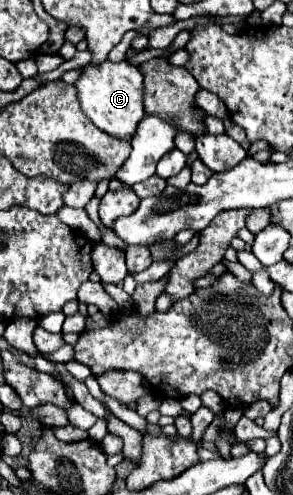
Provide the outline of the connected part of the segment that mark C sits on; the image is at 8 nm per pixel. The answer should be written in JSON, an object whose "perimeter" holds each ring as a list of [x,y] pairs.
{"perimeter":[[[105,60],[101,66],[85,66],[81,78],[75,82],[75,88],[85,116],[99,130],[107,132],[113,138],[131,140],[137,130],[137,124],[141,122],[141,118],[147,116],[143,108],[143,76],[139,68],[127,62],[113,64]]]}

